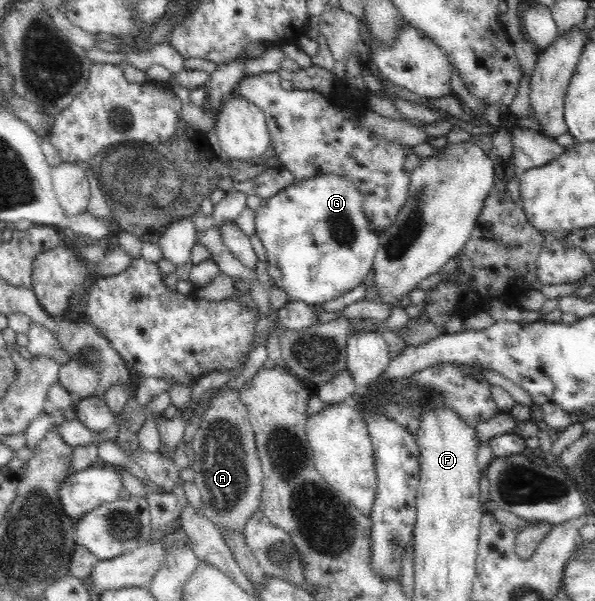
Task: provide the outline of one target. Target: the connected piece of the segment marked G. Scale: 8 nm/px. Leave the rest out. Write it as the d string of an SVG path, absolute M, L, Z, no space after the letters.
M329 172L295 180L276 196L261 202L255 212L255 235L265 248L268 273L290 300L322 305L363 283L374 263L379 244L379 230L365 212L364 199L352 180Z

